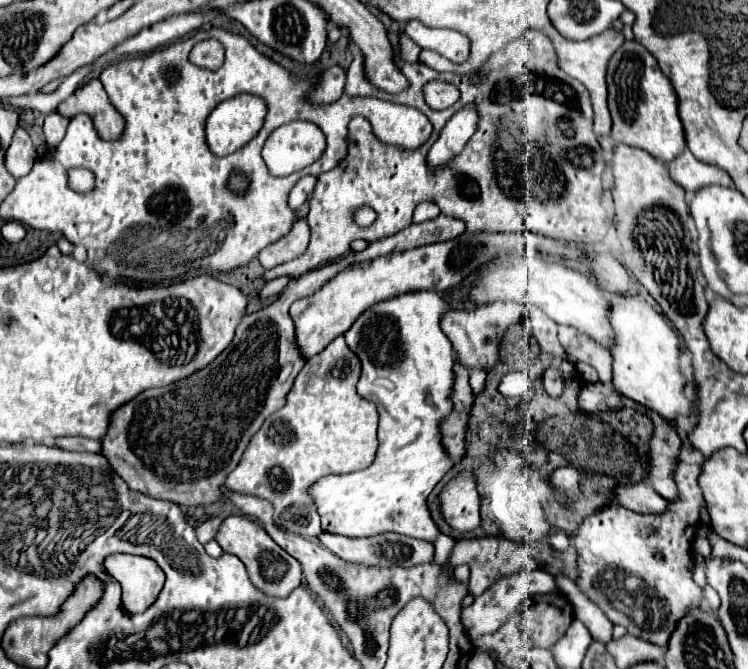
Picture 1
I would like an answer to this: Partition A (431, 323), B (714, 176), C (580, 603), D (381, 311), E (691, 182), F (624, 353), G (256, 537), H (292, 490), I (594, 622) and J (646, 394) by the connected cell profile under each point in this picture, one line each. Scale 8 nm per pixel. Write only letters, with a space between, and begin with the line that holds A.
A D
B E
C I
F J
G
H

